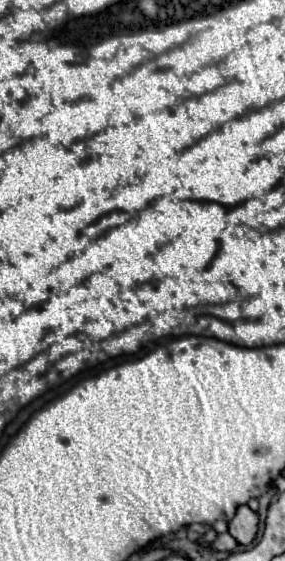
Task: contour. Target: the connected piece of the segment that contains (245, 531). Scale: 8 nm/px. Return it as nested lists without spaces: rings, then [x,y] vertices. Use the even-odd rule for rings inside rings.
[[[241,505],[235,517],[229,521],[229,533],[241,545],[251,545],[257,535],[257,513],[251,511],[247,505]]]

